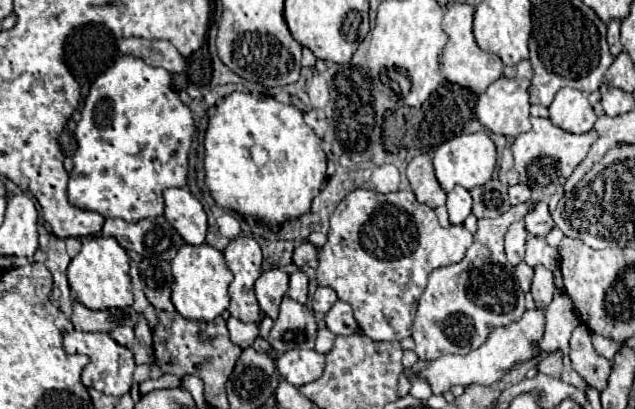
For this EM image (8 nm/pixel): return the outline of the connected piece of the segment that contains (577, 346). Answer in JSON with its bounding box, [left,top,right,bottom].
[570,325,612,391]

